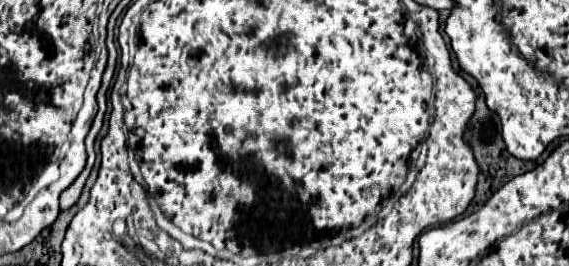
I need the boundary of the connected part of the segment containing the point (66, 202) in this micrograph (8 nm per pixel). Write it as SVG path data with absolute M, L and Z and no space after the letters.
M89 156L89 160L87 160L87 166L83 168L83 172L81 172L81 176L61 194L61 198L59 198L59 208L61 210L67 210L67 208L71 208L77 200L79 200L79 196L81 196L81 190L83 190L83 186L85 186L85 180L87 180L87 176L89 176L89 172L91 172L91 168L93 168L93 156Z

